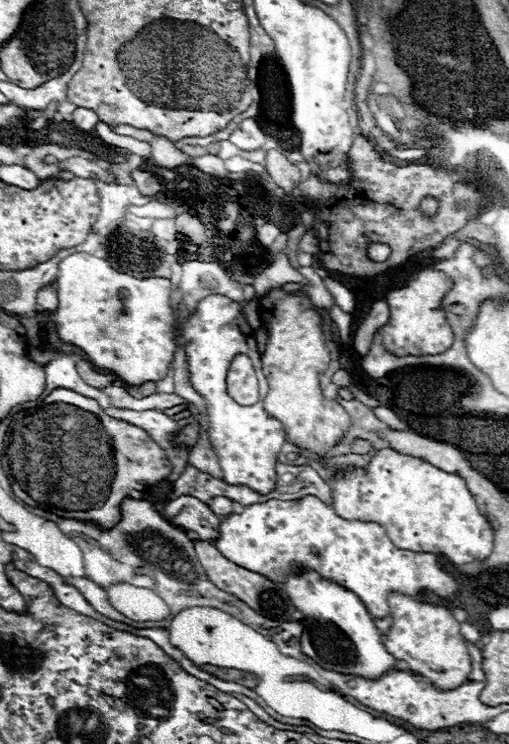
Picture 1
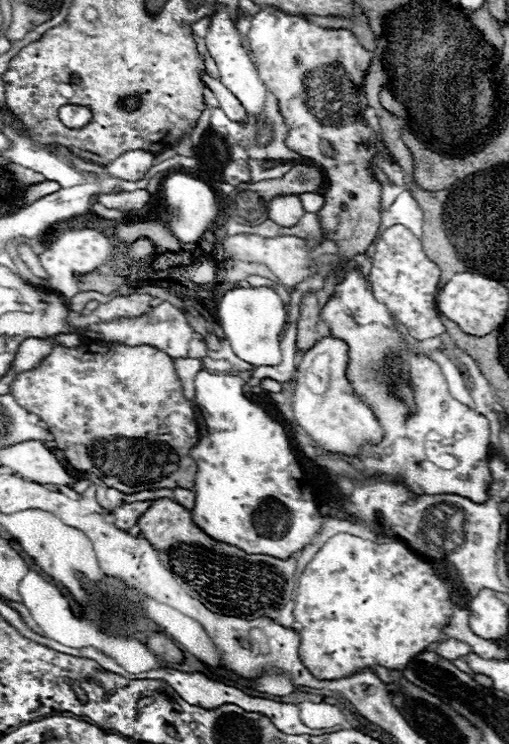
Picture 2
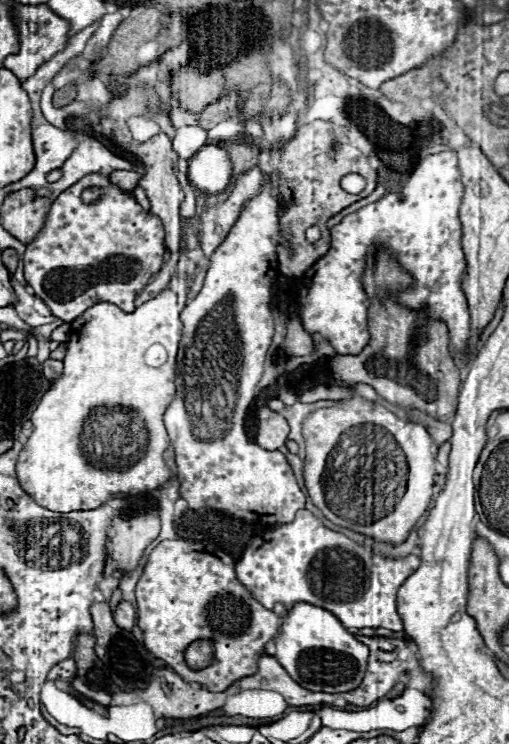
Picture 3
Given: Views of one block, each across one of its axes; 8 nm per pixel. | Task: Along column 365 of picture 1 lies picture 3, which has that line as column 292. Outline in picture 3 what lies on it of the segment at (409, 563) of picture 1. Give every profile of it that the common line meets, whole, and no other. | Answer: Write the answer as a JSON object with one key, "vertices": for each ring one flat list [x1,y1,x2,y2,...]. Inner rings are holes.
{"vertices":[[302,508,294,522,282,524,264,534,264,542,254,550,254,538,246,546,242,558,236,562,236,576,242,586,266,608,272,608,274,602,282,602,290,608,296,602,308,602,312,606,324,608,332,612,346,628,386,628,386,630,402,630,402,620,396,612,396,592,402,582,418,568,420,556,408,554,404,558,386,558,374,554,372,548,364,544,356,544,340,532,326,528,310,510]]}

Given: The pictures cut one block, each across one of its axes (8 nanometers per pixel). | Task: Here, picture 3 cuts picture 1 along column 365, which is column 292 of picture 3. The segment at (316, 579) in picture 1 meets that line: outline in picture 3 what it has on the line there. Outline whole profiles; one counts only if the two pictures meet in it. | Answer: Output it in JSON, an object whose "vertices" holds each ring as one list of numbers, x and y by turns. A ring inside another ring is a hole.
{"vertices":[[298,602,292,608,288,608,274,642,274,658,286,668,286,672,296,682,300,682,302,688,338,694,358,688,364,678,368,646,358,642,354,634,350,634,340,624,340,620,324,608,316,608,306,602]]}

